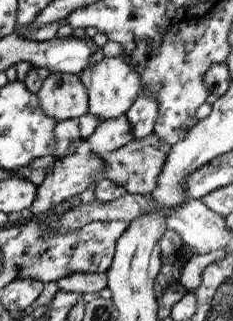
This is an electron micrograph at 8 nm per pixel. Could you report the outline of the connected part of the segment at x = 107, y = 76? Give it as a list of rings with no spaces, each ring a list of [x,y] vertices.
[[[103,56],[100,61],[95,61],[92,65],[88,64],[77,75],[88,94],[87,113],[95,115],[99,121],[122,115],[132,106],[139,92],[139,73],[135,69],[131,69],[119,56],[108,58]]]

